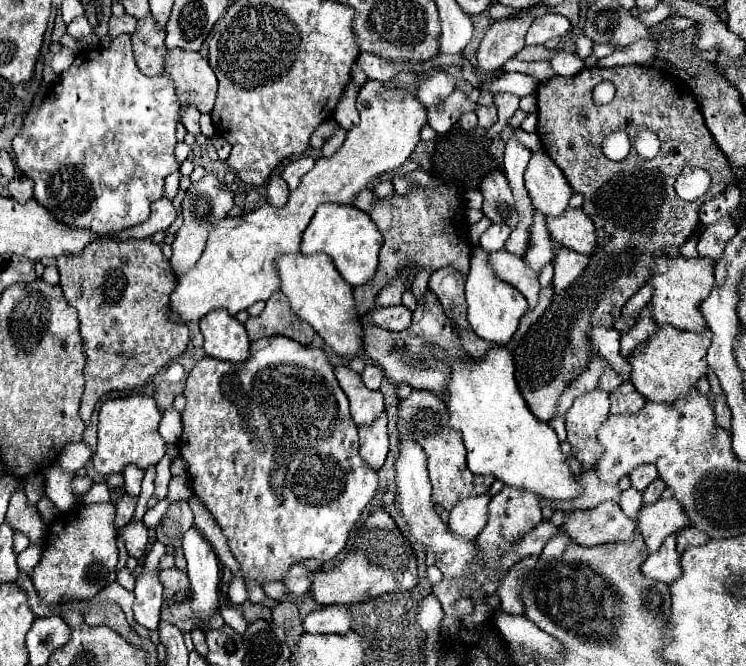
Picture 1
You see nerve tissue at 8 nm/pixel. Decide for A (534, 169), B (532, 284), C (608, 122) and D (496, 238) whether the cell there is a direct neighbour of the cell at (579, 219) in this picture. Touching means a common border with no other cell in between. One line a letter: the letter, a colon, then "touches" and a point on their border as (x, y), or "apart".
A: touches (559, 214)
B: apart
C: touches (593, 225)
D: apart

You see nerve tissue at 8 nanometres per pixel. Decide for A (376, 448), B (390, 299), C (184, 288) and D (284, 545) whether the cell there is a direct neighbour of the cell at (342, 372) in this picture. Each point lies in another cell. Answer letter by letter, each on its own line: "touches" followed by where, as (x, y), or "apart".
A: touches (372, 421)
B: apart
C: apart
D: touches (347, 398)

